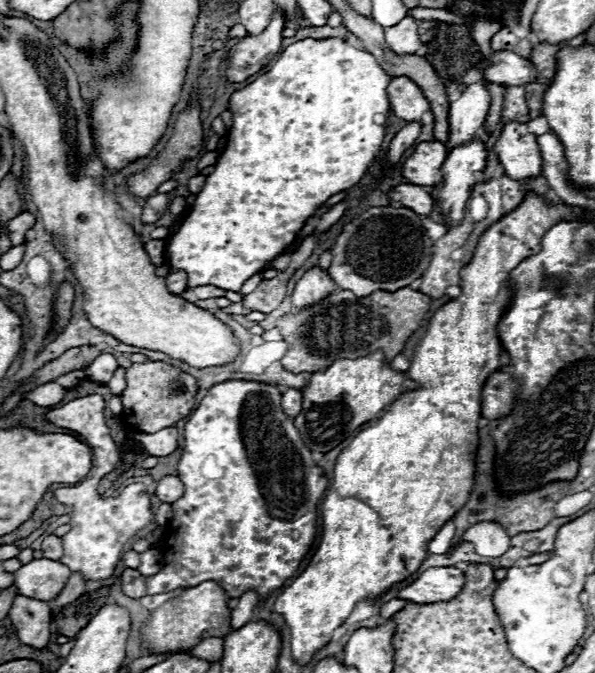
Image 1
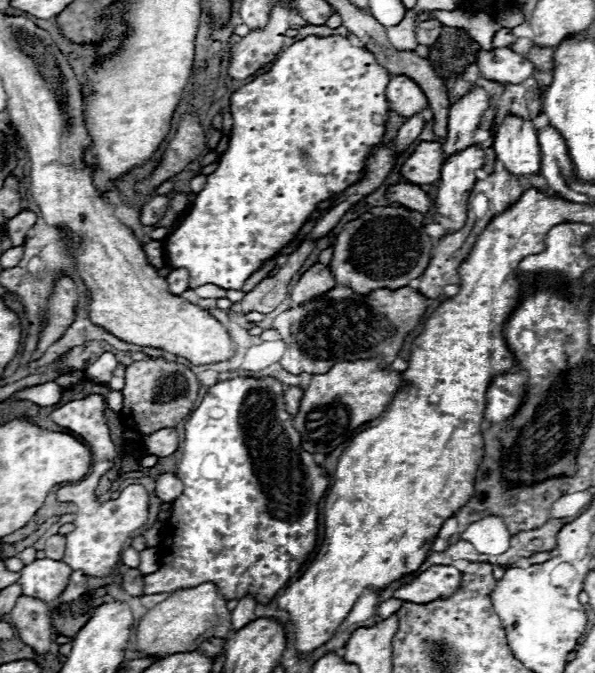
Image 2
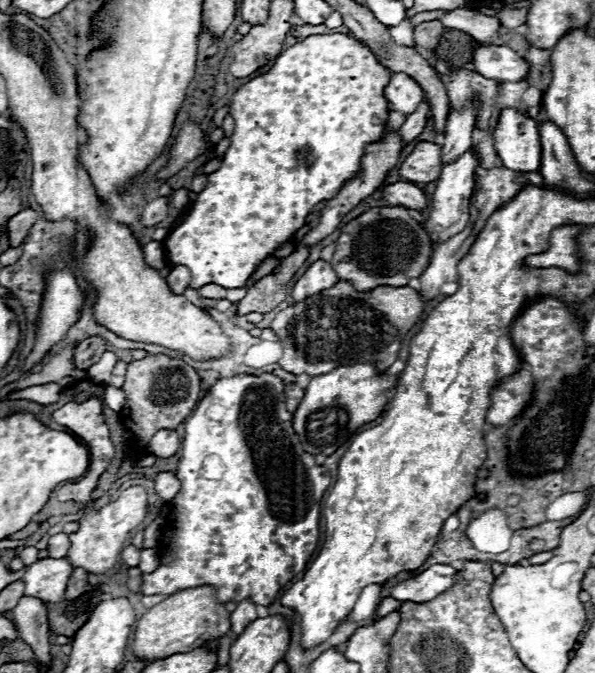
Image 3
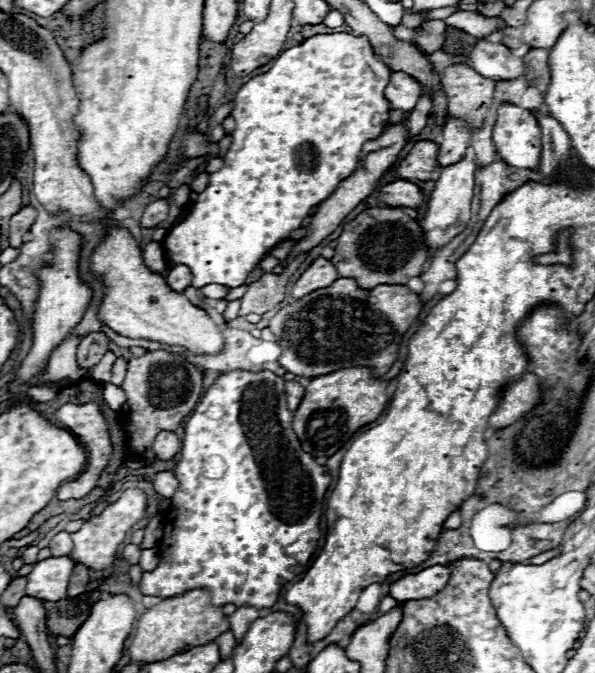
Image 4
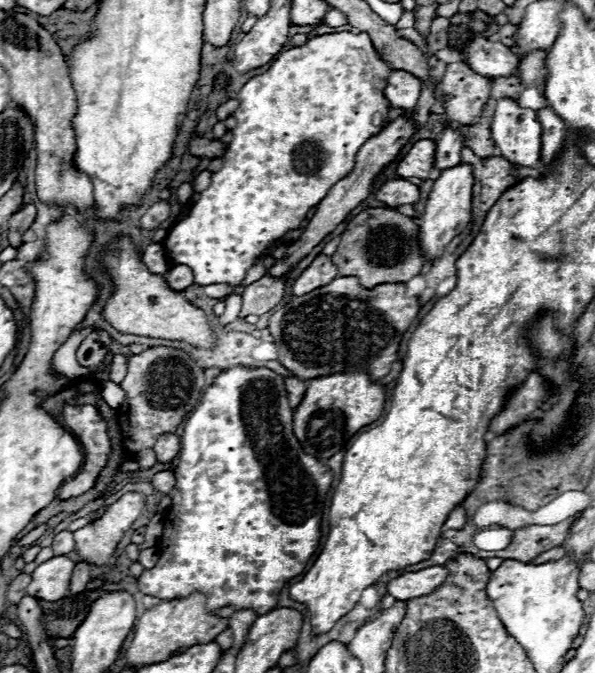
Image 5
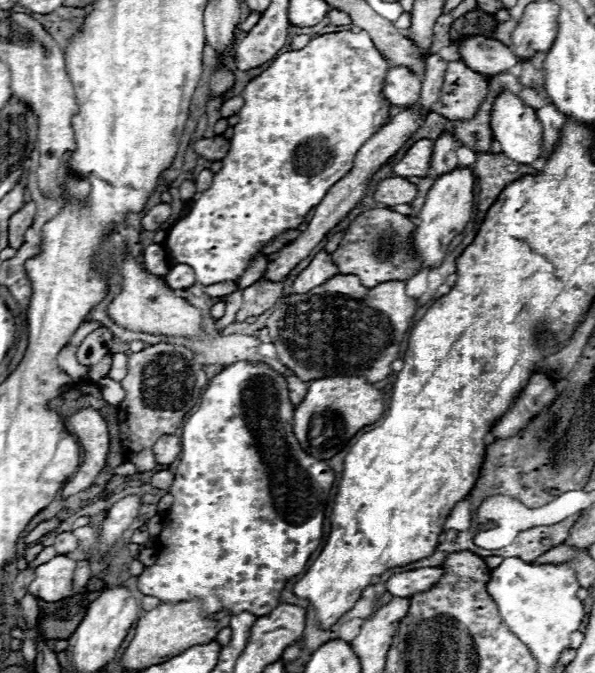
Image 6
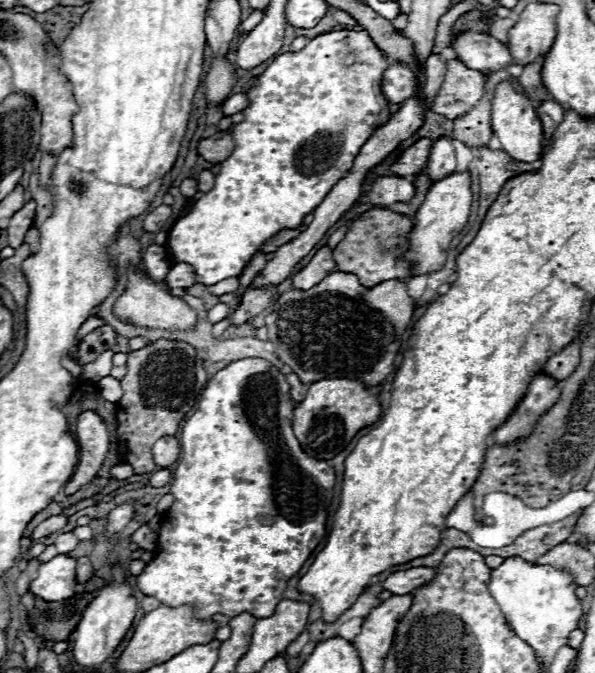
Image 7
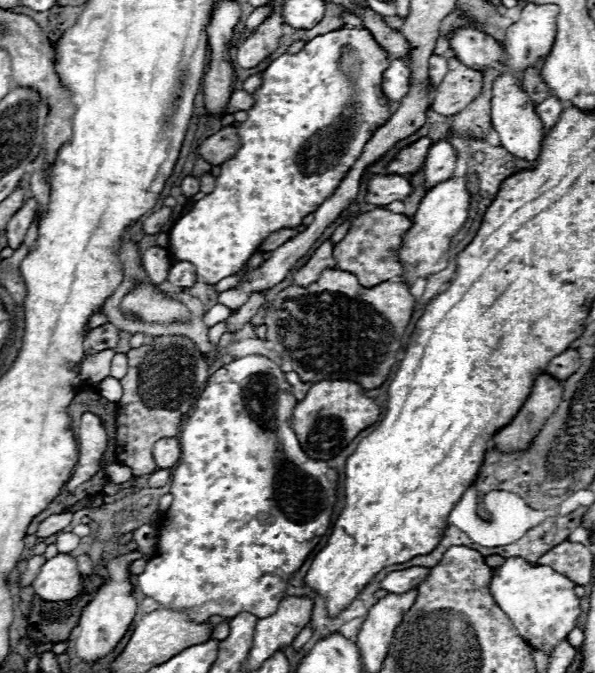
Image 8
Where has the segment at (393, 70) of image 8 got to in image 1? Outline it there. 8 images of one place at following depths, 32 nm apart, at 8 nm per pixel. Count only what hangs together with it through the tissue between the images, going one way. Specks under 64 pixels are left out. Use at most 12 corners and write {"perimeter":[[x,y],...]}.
{"perimeter":[[392,76],[386,94],[390,110],[404,122],[430,110],[418,84]]}

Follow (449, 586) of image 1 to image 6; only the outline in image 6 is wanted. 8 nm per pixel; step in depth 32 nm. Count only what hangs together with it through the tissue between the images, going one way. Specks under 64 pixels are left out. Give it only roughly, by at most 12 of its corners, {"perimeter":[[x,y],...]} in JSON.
{"perimeter":[[442,568],[394,574],[384,586],[392,596],[406,598],[432,588]]}

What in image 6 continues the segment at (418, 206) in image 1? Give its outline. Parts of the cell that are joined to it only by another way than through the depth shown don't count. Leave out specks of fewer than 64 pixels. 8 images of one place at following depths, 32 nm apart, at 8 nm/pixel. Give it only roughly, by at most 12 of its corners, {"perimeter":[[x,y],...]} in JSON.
{"perimeter":[[406,178],[376,184],[374,202],[396,206],[416,198],[416,184]]}

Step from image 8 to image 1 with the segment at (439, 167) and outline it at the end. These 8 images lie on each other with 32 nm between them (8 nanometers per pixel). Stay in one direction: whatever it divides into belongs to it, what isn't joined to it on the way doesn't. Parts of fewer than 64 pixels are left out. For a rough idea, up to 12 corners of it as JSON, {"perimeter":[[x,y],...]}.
{"perimeter":[[470,84],[450,104],[446,150],[466,144],[482,126],[490,94]]}

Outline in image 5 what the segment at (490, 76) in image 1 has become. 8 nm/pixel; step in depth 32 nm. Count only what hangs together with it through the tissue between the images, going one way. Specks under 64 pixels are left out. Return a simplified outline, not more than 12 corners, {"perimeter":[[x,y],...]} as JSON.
{"perimeter":[[482,36],[466,42],[466,64],[486,78],[510,76],[520,58]]}

